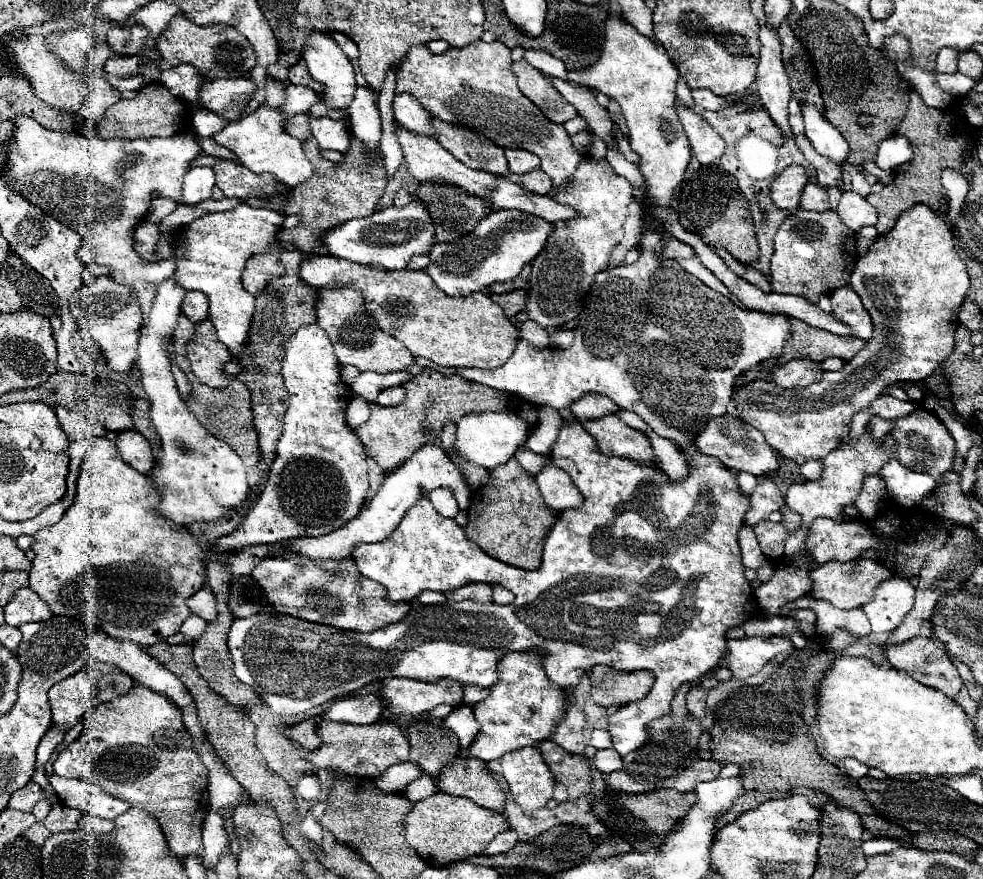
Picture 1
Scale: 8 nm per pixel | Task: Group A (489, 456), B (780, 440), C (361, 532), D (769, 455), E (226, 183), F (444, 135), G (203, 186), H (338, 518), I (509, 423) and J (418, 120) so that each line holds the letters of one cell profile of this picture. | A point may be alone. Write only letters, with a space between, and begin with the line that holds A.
A I
B
C
D
E
F
G
H
J

